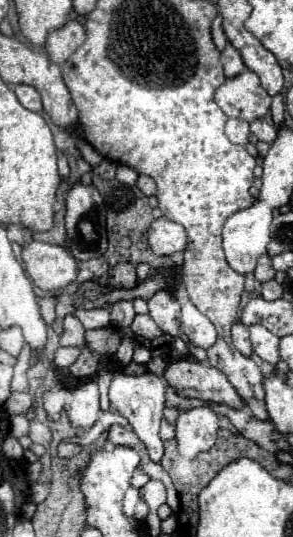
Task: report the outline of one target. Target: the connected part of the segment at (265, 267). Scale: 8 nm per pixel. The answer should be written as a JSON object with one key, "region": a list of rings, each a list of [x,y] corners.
{"region":[[[265,254],[265,256],[261,256],[259,262],[257,262],[255,278],[257,278],[259,282],[267,282],[267,280],[273,280],[273,276],[275,276],[275,270],[271,268],[271,258]]]}

